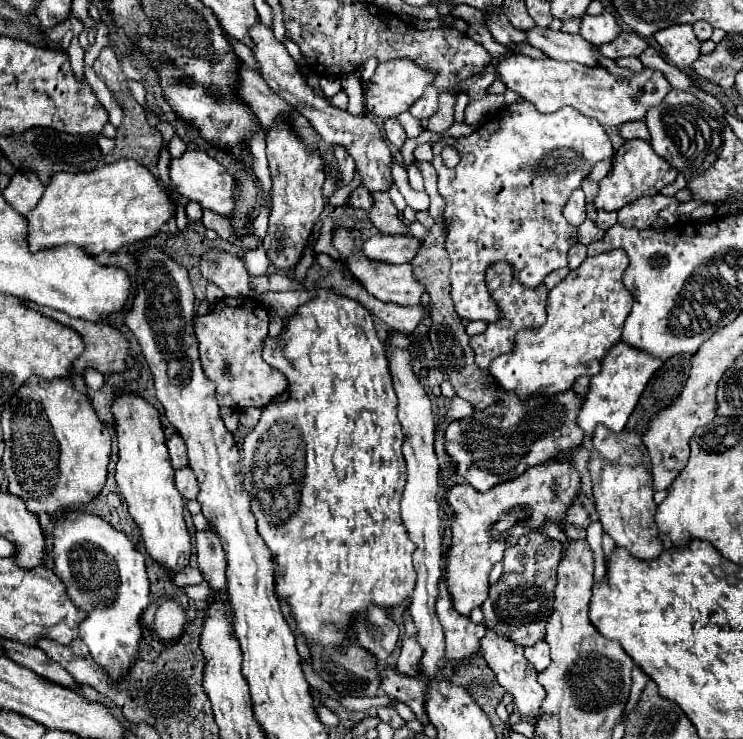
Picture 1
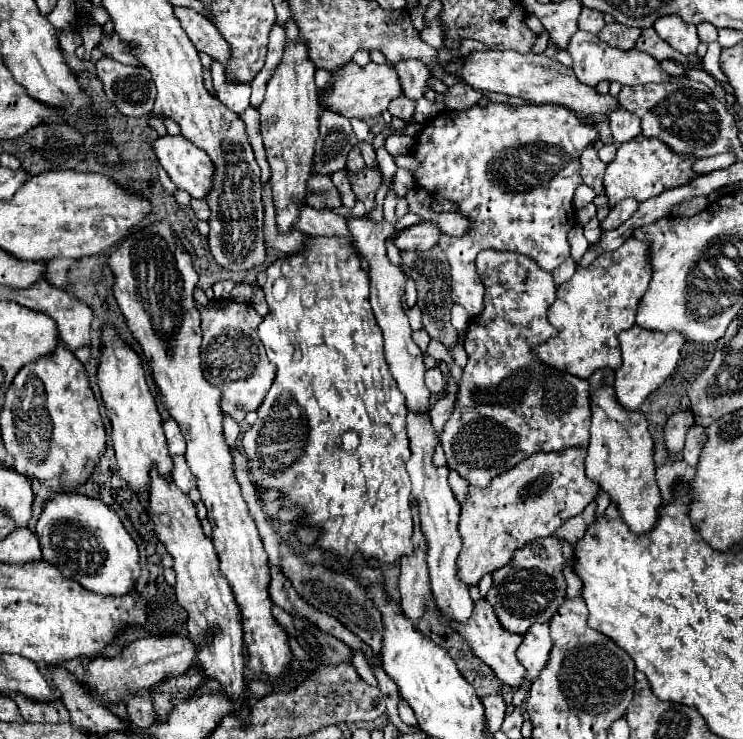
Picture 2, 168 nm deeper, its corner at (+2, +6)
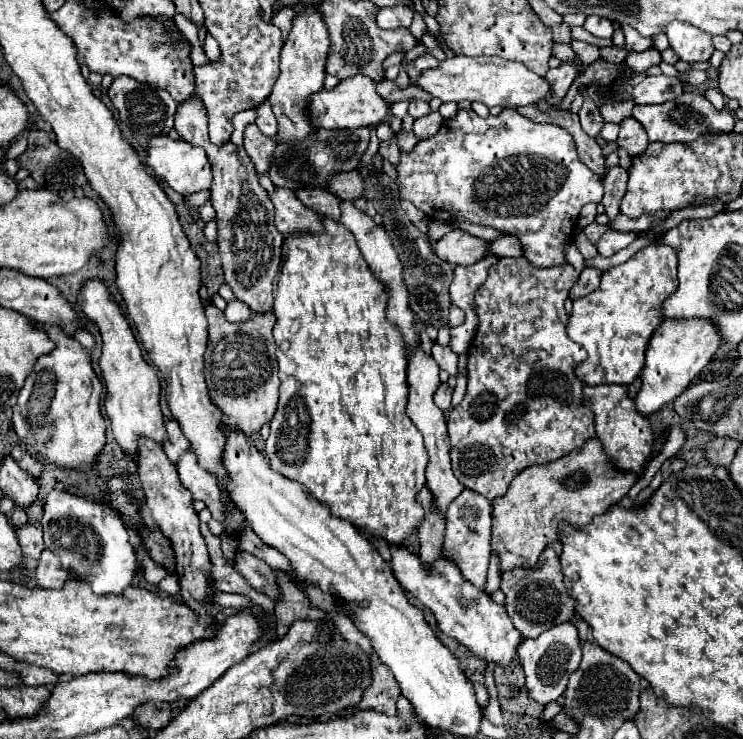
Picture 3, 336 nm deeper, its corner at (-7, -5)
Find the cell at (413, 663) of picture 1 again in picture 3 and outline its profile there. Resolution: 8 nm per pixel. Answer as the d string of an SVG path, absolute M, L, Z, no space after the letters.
M424 486L416 496L424 508L424 520L418 528L418 538L420 538L418 554L424 564L430 564L436 558L442 558L442 540L444 540L444 528L446 528L446 516L438 512L430 494L432 492L428 492L428 488Z

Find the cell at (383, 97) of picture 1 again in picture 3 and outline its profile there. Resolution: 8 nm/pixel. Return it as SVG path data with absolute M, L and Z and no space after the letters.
M354 76L350 80L344 80L334 90L320 90L310 96L310 102L306 106L310 122L316 128L326 128L326 130L376 126L384 122L384 118L388 116L388 110L390 110L390 104L376 94L376 84L372 80L366 80L366 76Z

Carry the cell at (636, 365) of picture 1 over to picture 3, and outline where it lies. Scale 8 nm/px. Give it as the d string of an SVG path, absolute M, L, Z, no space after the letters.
M668 318L654 332L642 370L642 390L636 396L636 406L642 414L652 414L664 404L680 396L690 382L710 364L716 350L724 344L716 324L708 318Z

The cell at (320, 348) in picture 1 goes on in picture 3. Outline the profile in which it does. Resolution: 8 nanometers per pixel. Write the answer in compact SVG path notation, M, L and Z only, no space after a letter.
M320 214L324 230L322 232L296 232L294 236L286 236L282 244L282 268L280 274L274 282L274 316L276 316L276 326L274 326L274 340L276 340L276 358L278 358L278 368L280 368L280 404L276 410L276 416L270 422L270 438L264 444L264 454L270 458L270 466L278 472L282 472L286 478L298 480L304 484L310 494L328 504L332 514L338 518L346 518L354 526L362 528L368 534L380 536L390 544L404 544L412 534L416 534L424 510L416 502L418 490L424 486L424 470L428 466L428 454L424 448L424 440L420 430L412 424L412 420L406 414L406 402L408 402L408 384L406 384L406 366L408 366L408 356L406 356L406 346L402 340L402 334L396 324L392 324L386 318L386 306L388 306L388 292L386 286L372 274L368 268L364 256L360 254L356 240L352 232L348 232L340 222L332 220L330 216Z

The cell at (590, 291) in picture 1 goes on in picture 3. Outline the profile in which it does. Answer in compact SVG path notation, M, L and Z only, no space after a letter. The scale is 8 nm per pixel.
M652 240L628 262L602 274L600 286L590 296L574 302L568 336L588 350L588 358L576 368L582 382L628 386L640 376L650 336L664 320L662 304L678 288L676 268L676 250Z

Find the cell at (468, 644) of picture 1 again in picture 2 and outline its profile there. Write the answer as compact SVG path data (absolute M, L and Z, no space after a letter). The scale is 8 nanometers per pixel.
M415 413L407 415L407 435L411 441L411 459L407 461L407 471L411 475L413 483L413 495L419 501L419 517L421 517L421 531L427 539L427 567L429 567L429 581L431 581L431 591L433 591L433 601L437 605L437 611L447 617L455 619L457 623L465 623L471 617L473 611L473 601L469 597L469 591L461 581L457 581L457 557L461 551L461 537L457 533L457 523L459 523L459 501L453 495L447 475L447 467L435 467L431 463L433 449L437 443L437 435L433 431L429 415L417 417Z

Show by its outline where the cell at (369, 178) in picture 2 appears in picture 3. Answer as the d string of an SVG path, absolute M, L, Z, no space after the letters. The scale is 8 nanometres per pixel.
M356 170L336 172L330 176L328 190L336 194L340 200L356 200L364 194L364 182Z

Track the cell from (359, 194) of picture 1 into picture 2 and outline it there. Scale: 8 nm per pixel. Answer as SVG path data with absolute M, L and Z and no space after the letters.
M313 175L307 183L307 205L313 205L313 209L325 209L325 207L341 207L341 195L339 189L333 185L329 175Z

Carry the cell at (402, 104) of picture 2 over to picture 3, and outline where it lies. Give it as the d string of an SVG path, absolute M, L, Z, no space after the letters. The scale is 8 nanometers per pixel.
M412 100L412 102L410 102L410 108L408 108L408 114L412 114L414 118L426 116L426 114L430 114L430 106L428 106L428 102L424 102L424 100Z

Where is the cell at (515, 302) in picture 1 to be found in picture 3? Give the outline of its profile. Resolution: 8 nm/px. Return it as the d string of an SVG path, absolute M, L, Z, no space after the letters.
M498 258L498 262L488 268L488 278L478 288L478 292L474 296L478 328L476 328L476 336L474 336L474 340L470 344L470 350L468 350L468 392L466 392L462 404L452 408L450 414L448 414L448 436L450 436L450 442L452 442L450 458L452 458L454 476L460 480L460 484L464 488L470 488L470 490L482 494L490 502L504 496L508 492L508 486L514 480L514 476L520 474L524 468L534 466L534 464L548 464L552 460L558 460L558 458L570 454L574 448L582 446L588 438L596 436L594 416L592 416L590 408L586 408L582 404L582 380L574 372L576 364L580 364L586 358L586 350L582 346L578 346L576 342L572 342L568 338L568 334L566 334L568 314L564 310L564 302L568 298L570 288L578 280L578 276L580 276L580 272L576 272L568 262L562 264L562 266L552 266L552 268L538 268L538 266L530 264L526 258Z

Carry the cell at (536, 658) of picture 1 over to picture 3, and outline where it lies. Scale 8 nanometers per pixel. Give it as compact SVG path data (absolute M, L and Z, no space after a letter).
M564 622L564 624L552 626L550 630L544 630L534 640L524 640L518 646L518 658L520 658L520 664L526 672L526 686L528 686L530 696L540 704L558 700L566 692L570 674L578 668L578 664L582 660L582 648L580 648L576 624Z

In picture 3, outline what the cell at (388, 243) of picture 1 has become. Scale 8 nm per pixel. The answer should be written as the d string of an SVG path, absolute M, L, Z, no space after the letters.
M454 228L450 234L438 240L434 252L440 260L460 266L472 266L478 260L486 258L490 252L490 242L480 240L460 228Z

